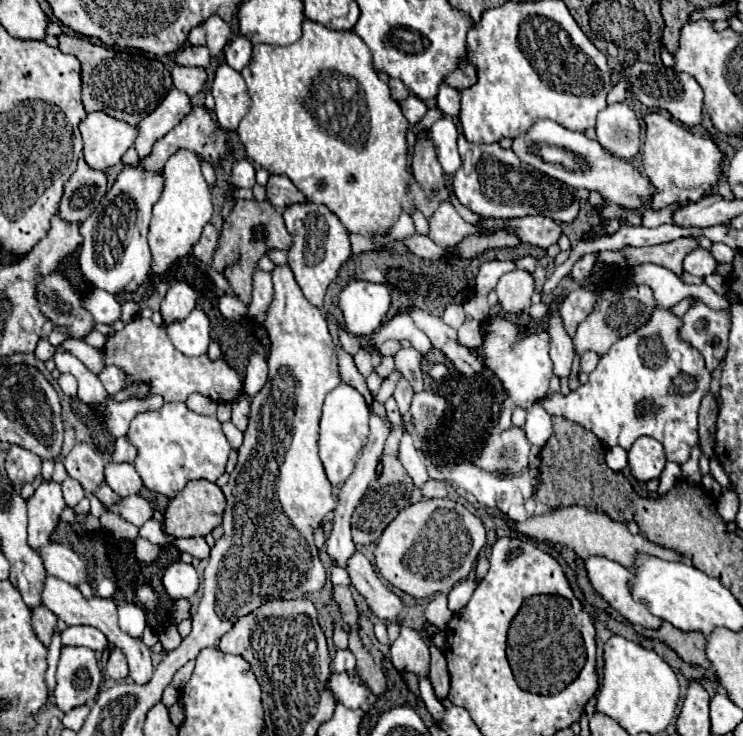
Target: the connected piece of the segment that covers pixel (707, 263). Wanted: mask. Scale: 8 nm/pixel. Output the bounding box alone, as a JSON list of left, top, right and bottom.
[684,248,717,277]

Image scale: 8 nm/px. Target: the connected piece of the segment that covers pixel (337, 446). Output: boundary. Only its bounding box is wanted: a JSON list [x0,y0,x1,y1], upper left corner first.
[318,384,370,486]

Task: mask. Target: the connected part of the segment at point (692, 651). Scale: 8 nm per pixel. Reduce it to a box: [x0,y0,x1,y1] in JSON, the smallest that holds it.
[644,622,708,668]

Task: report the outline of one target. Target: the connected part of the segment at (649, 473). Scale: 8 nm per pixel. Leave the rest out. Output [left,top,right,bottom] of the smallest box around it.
[628,436,666,482]

